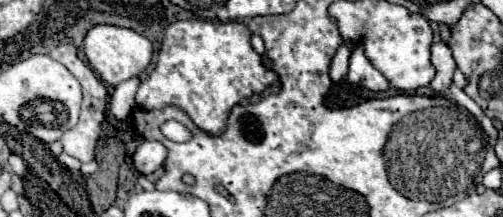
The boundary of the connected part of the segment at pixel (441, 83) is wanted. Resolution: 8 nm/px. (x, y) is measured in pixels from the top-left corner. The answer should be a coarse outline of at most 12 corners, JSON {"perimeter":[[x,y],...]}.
{"perimeter":[[444,42],[432,44],[432,66],[436,70],[430,88],[446,92],[452,84],[456,62]]}

